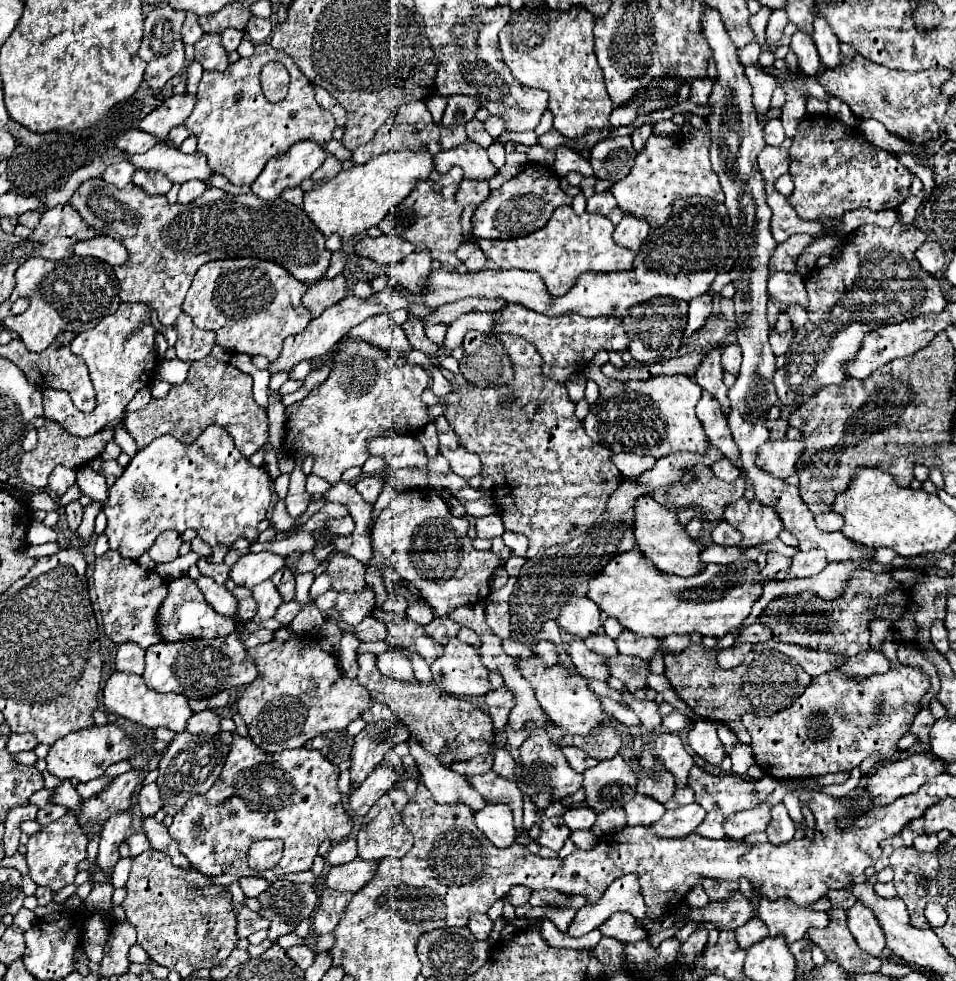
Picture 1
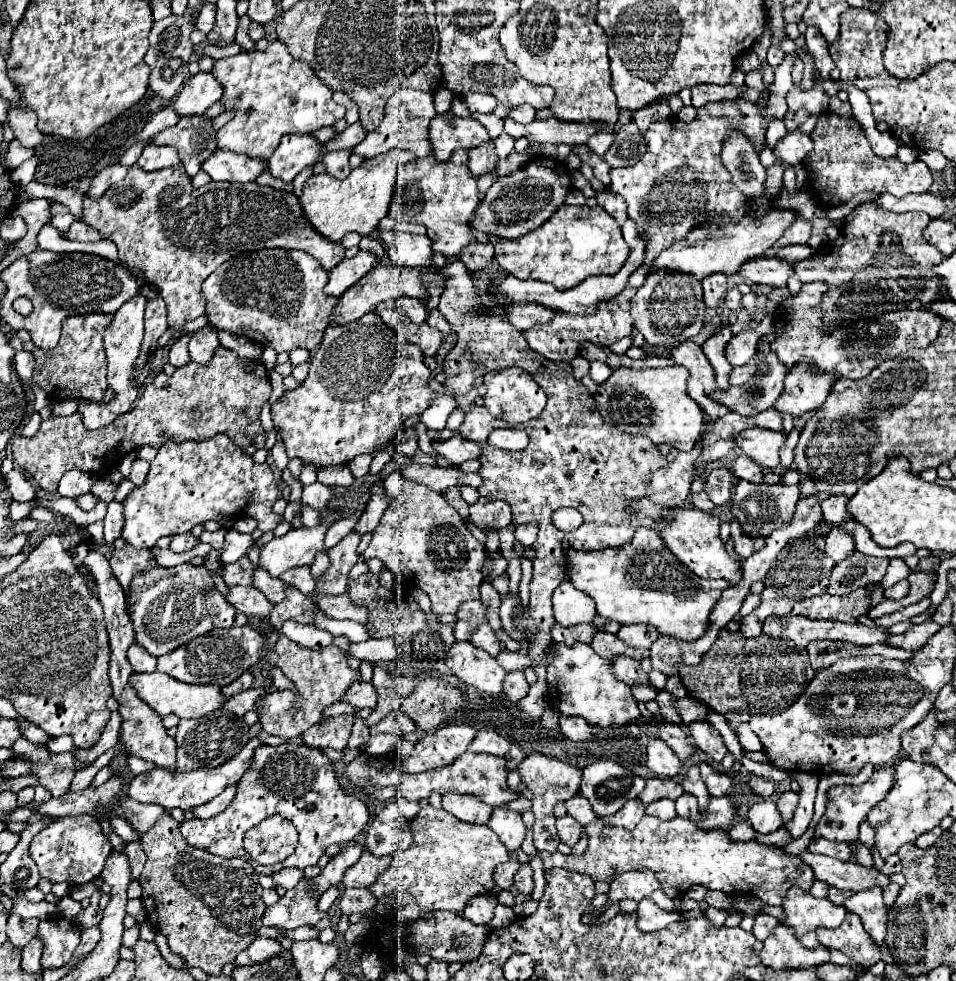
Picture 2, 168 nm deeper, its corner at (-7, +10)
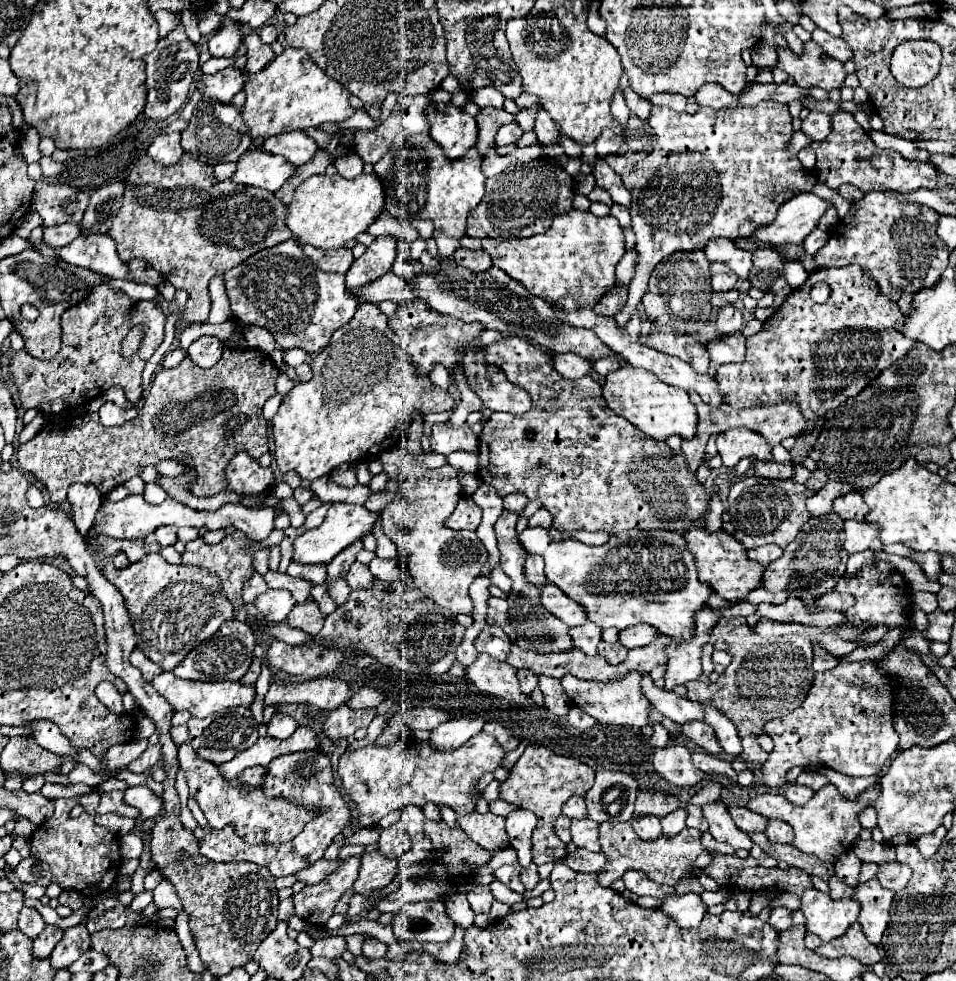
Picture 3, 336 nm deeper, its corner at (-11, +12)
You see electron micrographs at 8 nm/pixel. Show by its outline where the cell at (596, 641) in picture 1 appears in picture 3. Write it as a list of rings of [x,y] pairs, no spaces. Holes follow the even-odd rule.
[[[605,641],[599,643],[599,655],[605,657],[609,665],[623,663],[623,659],[627,657],[627,651],[629,649],[625,649],[621,643],[605,643]]]

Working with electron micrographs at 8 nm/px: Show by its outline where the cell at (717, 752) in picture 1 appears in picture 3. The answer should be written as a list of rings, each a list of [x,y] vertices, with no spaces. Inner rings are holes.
[[[689,721],[689,723],[685,723],[683,725],[683,735],[689,737],[689,739],[693,739],[703,751],[707,751],[711,755],[723,753],[715,731],[705,721]]]

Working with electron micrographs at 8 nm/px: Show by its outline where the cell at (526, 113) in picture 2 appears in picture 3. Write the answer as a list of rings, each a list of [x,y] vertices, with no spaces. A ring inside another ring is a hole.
[[[539,109],[537,111],[537,119],[535,119],[535,127],[533,127],[537,139],[541,143],[551,143],[551,141],[557,141],[559,137],[559,131],[555,127],[555,123],[551,121],[551,117],[547,115],[545,109]]]

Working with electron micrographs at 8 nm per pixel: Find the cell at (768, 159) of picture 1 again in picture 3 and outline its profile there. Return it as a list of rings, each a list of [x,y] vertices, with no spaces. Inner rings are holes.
[[[811,111],[809,117],[803,119],[801,131],[805,135],[809,135],[813,141],[823,141],[823,137],[827,137],[827,133],[831,131],[831,123],[829,123],[829,115],[827,113],[815,113]]]

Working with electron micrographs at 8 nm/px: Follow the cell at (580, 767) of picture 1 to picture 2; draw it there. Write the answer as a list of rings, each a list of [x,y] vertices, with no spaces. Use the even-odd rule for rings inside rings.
[[[561,715],[559,717],[559,729],[571,739],[571,741],[587,741],[591,737],[591,727],[583,717],[573,715]]]

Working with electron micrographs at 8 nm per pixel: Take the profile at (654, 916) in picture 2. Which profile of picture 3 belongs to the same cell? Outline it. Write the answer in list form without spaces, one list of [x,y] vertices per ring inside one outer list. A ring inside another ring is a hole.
[[[687,893],[687,895],[667,895],[663,897],[663,903],[659,907],[663,913],[669,915],[671,921],[675,921],[675,925],[679,927],[695,927],[699,925],[699,921],[703,919],[703,915],[707,913],[707,907],[703,905],[701,897],[695,893]]]

